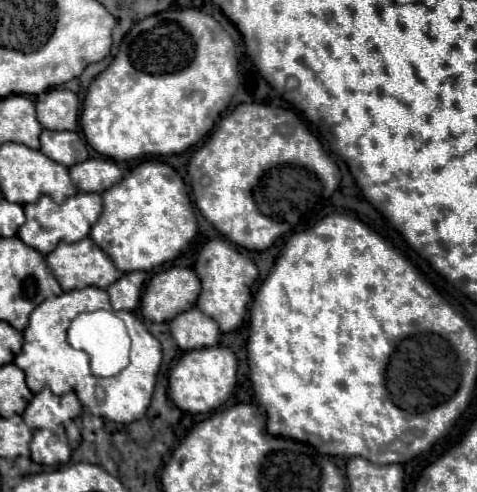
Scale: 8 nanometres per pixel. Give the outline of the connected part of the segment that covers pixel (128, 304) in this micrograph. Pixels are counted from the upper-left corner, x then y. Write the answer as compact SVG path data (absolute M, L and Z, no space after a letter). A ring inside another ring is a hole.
M134 272L134 274L124 274L118 278L118 282L108 286L110 302L114 310L134 310L140 302L140 294L144 288L146 274L144 272Z

